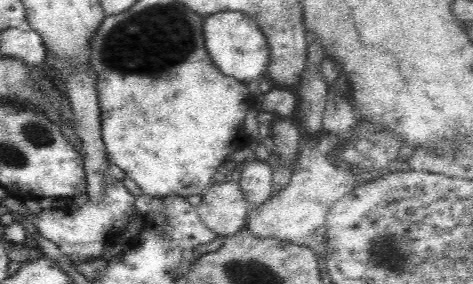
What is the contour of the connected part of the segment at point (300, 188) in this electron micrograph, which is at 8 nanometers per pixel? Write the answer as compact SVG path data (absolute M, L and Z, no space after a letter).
M322 133L315 139L303 134L299 141L292 177L286 186L275 191L263 204L252 210L247 217L246 229L252 235L281 239L311 249L318 259L325 259L328 210L355 187L355 169L342 169L328 161L328 153L337 145L337 138L331 133Z

